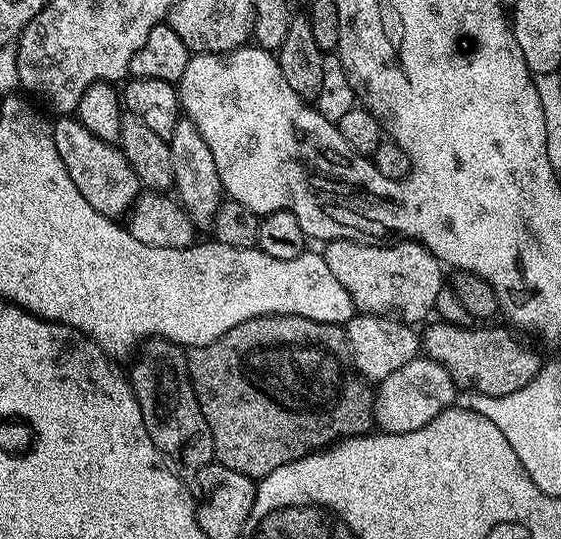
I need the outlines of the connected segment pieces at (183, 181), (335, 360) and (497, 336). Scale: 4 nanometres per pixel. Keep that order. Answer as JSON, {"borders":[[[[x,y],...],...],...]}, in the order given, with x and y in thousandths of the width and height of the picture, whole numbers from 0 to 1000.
{"borders":[[[[324,219],[316,226],[314,239],[307,243],[299,260],[299,269],[303,271],[303,297],[310,301],[310,364],[314,371],[332,390],[346,421],[353,427],[376,425],[385,406],[385,393],[403,369],[403,358],[389,330],[389,308],[381,308],[381,286],[374,286],[374,271],[367,271],[360,249],[353,249],[342,224],[333,219]]],[[[462,586],[417,605],[417,612],[403,612],[403,620],[396,620],[396,627],[389,627],[381,635],[362,638],[351,646],[335,646],[332,659],[335,662],[339,709],[346,716],[346,731],[353,738],[360,776],[367,776],[367,790],[374,790],[374,805],[381,813],[383,852],[396,865],[403,865],[410,872],[424,872],[424,879],[439,879],[458,894],[480,883],[488,872],[496,872],[496,865],[510,865],[517,857],[535,853],[556,839],[567,839],[572,831],[586,829],[608,813],[656,809],[665,800],[663,746],[667,727],[651,711],[627,673],[627,649],[620,642],[620,618],[608,603],[560,597],[553,590],[538,590],[537,586]]],[[[765,599],[761,603],[765,609],[752,616],[752,653],[761,666],[781,672],[799,688],[815,722],[834,720],[836,729],[850,727],[861,735],[916,731],[916,724],[930,724],[930,716],[938,716],[938,709],[952,703],[964,686],[966,668],[961,668],[930,633],[918,631],[898,609],[870,609],[877,605],[818,609],[807,601],[775,599]]]]}

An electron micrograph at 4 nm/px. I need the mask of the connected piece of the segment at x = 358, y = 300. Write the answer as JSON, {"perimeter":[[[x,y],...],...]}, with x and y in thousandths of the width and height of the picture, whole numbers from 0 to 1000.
{"perimeter":[[[631,445],[583,447],[581,464],[574,473],[581,494],[588,494],[588,508],[610,523],[617,545],[624,545],[629,566],[643,581],[681,586],[686,590],[711,590],[718,599],[736,605],[747,603],[747,594],[761,596],[772,584],[777,555],[784,536],[793,532],[795,512],[790,512],[788,492],[754,453],[740,449],[699,449],[706,453],[684,455],[684,449],[636,449]]]}

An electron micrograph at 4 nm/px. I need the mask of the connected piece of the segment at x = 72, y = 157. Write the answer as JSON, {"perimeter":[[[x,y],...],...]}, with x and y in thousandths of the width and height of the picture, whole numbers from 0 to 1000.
{"perimeter":[[[128,215],[105,217],[94,228],[94,252],[103,286],[118,302],[119,321],[144,354],[146,364],[168,390],[175,390],[194,406],[214,404],[214,399],[226,399],[241,380],[253,356],[250,332],[244,319],[232,308],[230,297],[219,282],[201,267],[162,249],[150,234]]]}

